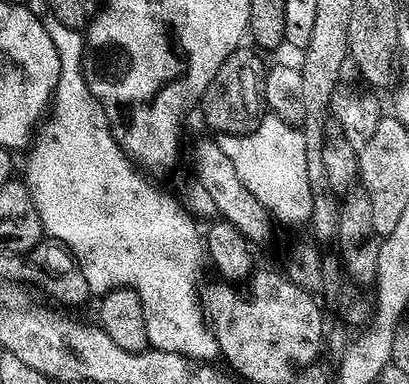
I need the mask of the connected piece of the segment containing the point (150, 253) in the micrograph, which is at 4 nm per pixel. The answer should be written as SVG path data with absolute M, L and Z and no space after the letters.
M52 18L45 20L45 29L47 34L51 34L51 42L55 42L55 50L59 54L59 82L51 102L49 125L48 120L44 125L45 137L42 140L40 137L32 145L24 176L39 210L44 235L68 249L77 261L77 269L86 279L90 293L104 294L113 288L136 288L143 302L143 322L147 322L150 349L171 351L196 361L209 358L205 356L217 352L217 343L201 314L199 282L196 281L197 267L201 260L203 262L202 229L196 228L194 217L185 212L178 197L172 191L156 188L144 176L144 171L137 172L138 165L117 144L109 129L107 114L89 89L85 77L87 49L84 35Z

